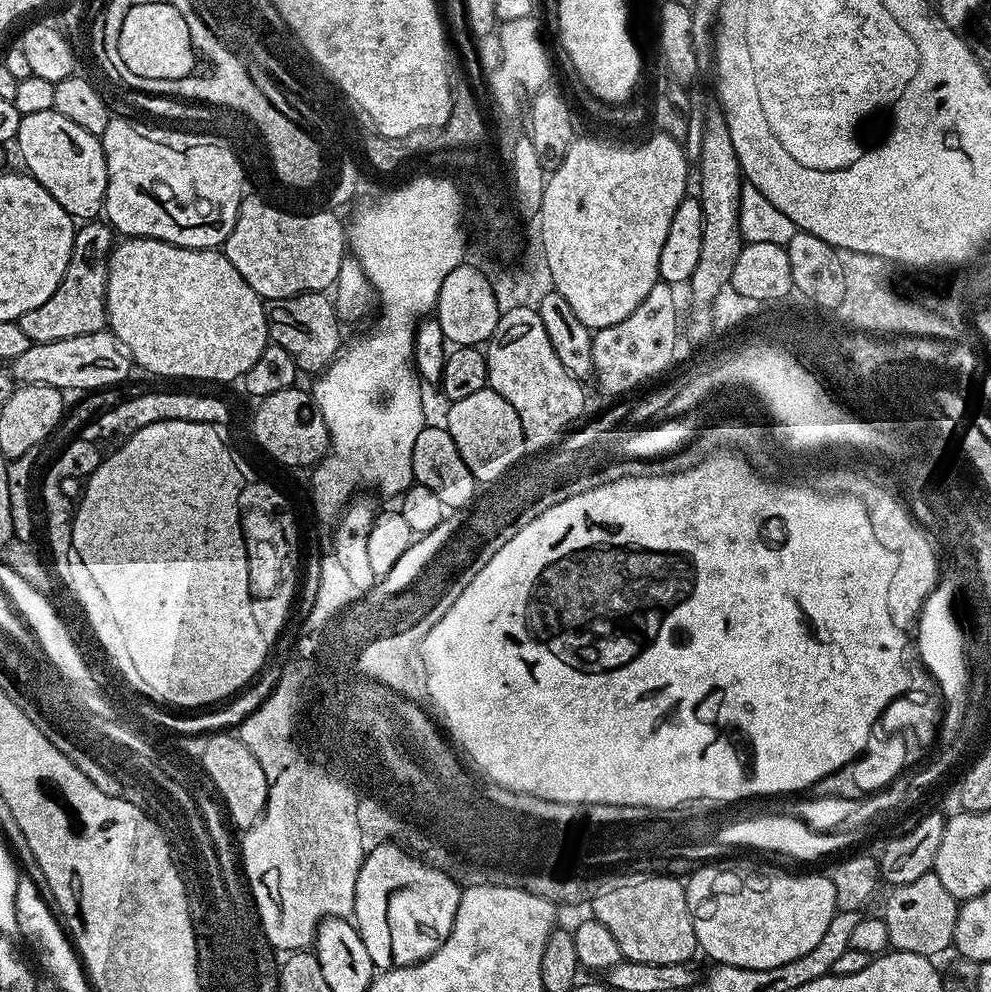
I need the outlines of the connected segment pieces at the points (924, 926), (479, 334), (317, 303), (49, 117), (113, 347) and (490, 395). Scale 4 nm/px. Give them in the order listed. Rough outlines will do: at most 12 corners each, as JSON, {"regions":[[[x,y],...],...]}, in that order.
{"regions":[[[935,871],[897,884],[882,915],[895,951],[953,947],[958,901]],[[462,263],[438,290],[449,345],[487,345],[500,321],[493,281]],[[324,292],[267,309],[269,341],[301,373],[323,372],[342,347]],[[55,110],[20,117],[23,167],[70,215],[101,215],[101,137]],[[105,330],[32,344],[17,385],[108,388],[133,371]],[[487,387],[447,407],[448,433],[477,482],[521,463],[522,422]]]}

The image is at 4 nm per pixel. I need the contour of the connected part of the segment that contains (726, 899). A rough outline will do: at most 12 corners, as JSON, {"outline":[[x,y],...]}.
{"outline":[[697,867],[684,889],[699,951],[782,966],[838,911],[832,877]]}

